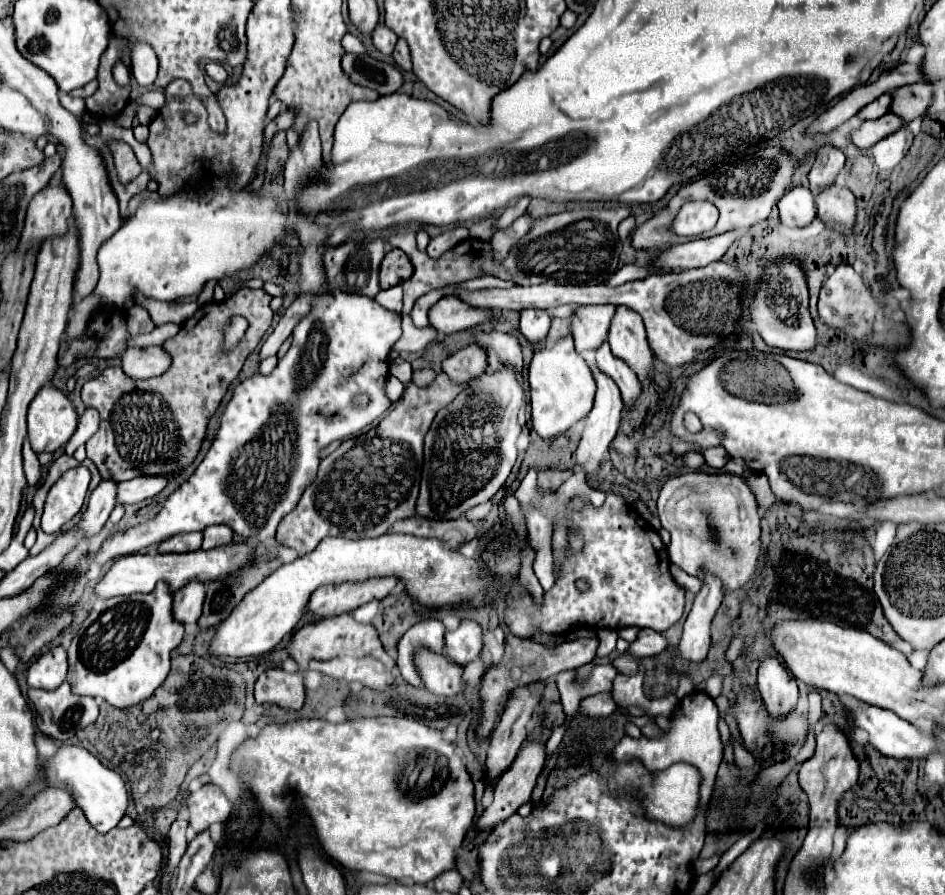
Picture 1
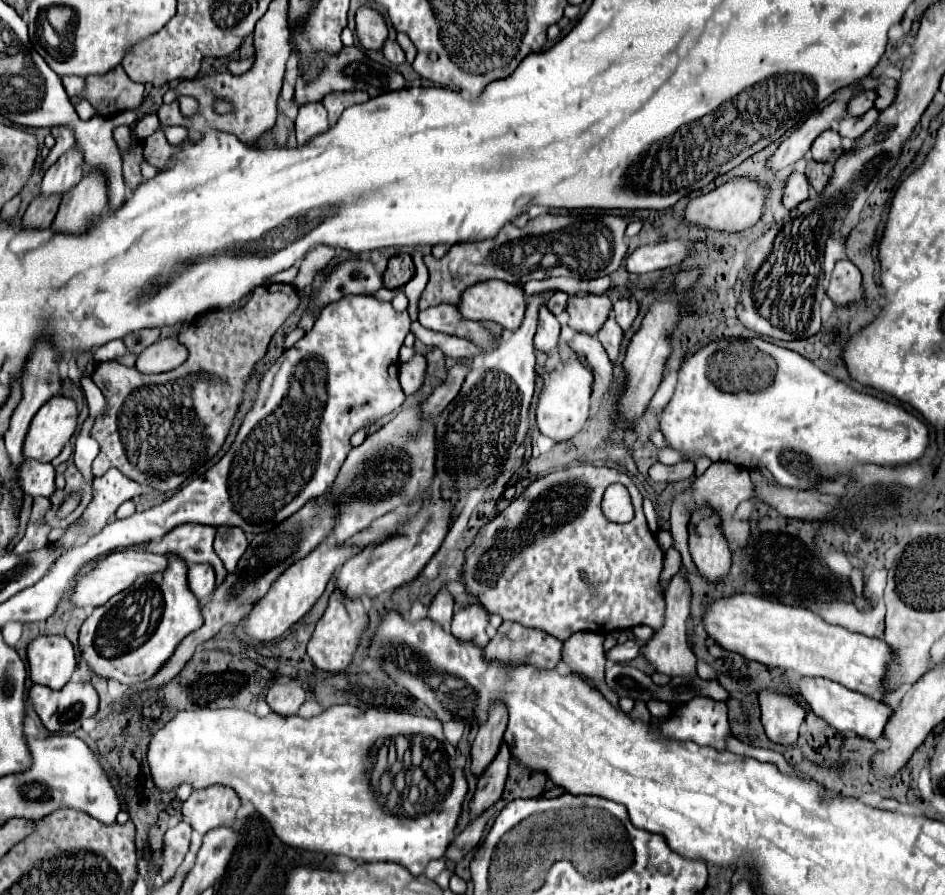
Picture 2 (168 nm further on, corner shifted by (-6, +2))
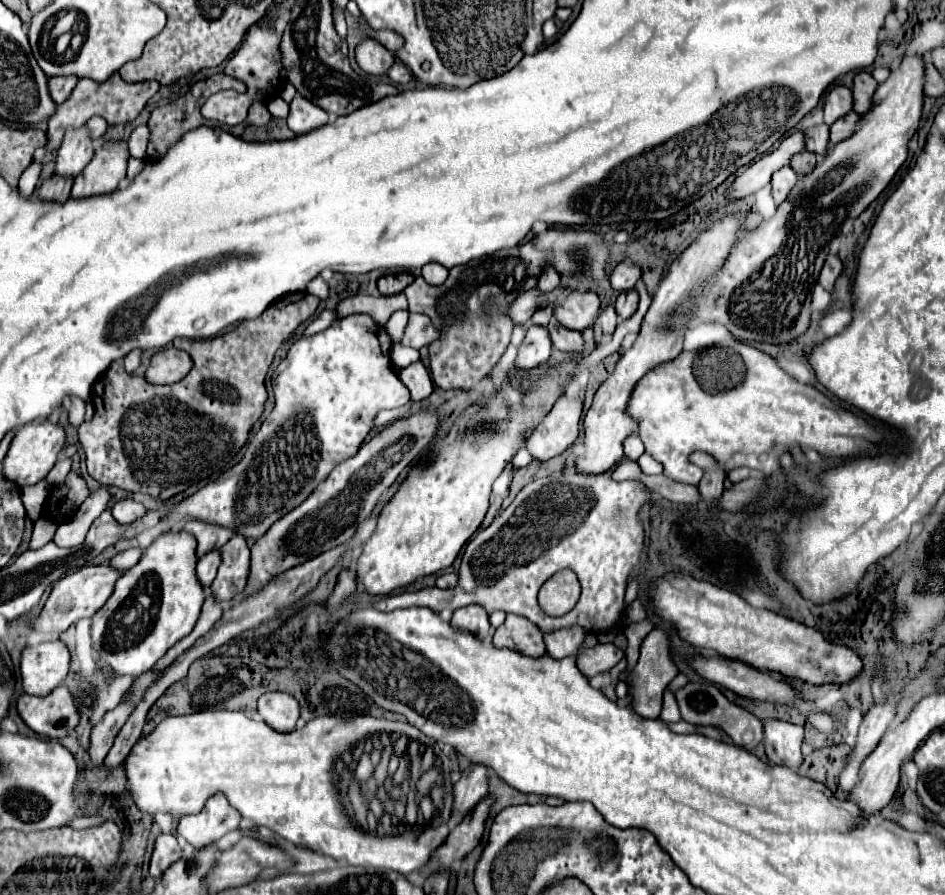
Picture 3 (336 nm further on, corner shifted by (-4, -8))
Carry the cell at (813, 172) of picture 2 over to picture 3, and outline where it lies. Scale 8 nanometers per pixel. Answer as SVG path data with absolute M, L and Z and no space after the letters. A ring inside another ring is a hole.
M803 151L803 153L797 153L793 159L791 159L791 167L797 171L797 175L805 177L809 175L813 169L815 169L815 153L809 153L809 151Z

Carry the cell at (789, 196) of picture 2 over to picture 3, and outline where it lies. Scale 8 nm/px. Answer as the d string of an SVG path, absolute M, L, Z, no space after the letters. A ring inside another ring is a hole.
M791 167L779 169L779 173L775 173L771 183L773 183L773 199L775 199L777 205L781 205L787 199L787 195L791 193L791 189L795 187L797 173Z

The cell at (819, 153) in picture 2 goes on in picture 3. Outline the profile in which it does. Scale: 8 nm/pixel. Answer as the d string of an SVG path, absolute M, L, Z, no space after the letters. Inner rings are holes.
M817 125L817 127L807 129L807 149L809 151L823 155L827 147L829 147L829 127L827 125Z

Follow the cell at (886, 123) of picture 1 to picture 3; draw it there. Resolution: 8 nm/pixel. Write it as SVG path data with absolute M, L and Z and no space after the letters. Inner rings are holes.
M855 111L847 113L847 117L841 117L839 121L835 121L835 125L831 125L831 143L837 145L839 141L851 137L855 133L855 127L859 125L861 115L857 115Z

